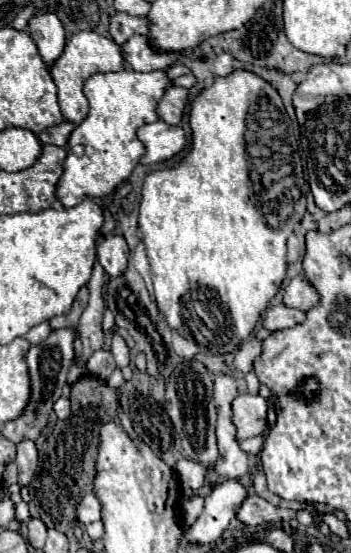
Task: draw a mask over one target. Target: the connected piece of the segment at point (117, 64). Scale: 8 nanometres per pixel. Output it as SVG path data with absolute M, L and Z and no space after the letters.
M80 31L76 35L72 35L72 39L66 43L64 53L58 57L58 61L54 63L54 67L50 69L50 75L58 87L58 103L62 109L62 115L78 125L80 121L84 121L84 117L88 115L88 99L84 95L84 81L92 75L92 73L108 73L108 71L120 71L124 69L124 57L122 57L122 49L114 39L102 37L94 31Z

